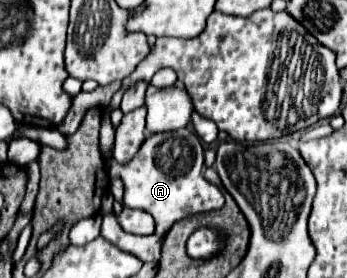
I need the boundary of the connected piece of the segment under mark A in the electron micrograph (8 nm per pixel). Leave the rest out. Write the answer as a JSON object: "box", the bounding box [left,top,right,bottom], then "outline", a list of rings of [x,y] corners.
{"box":[107,128,225,238],"outline":[[[191,128],[159,132],[145,138],[143,146],[127,164],[107,162],[109,178],[121,178],[125,186],[125,206],[147,210],[155,218],[155,234],[163,238],[171,224],[189,214],[219,210],[225,204],[221,190],[203,178],[203,146]]]}

